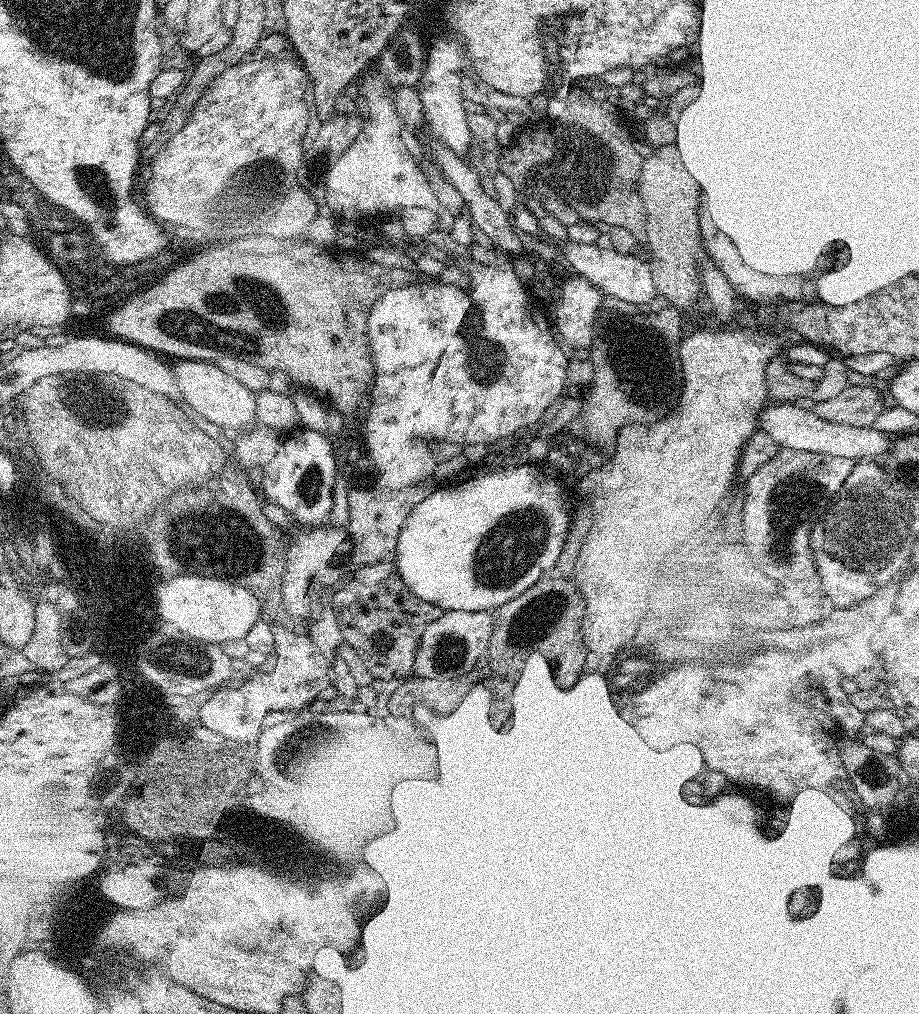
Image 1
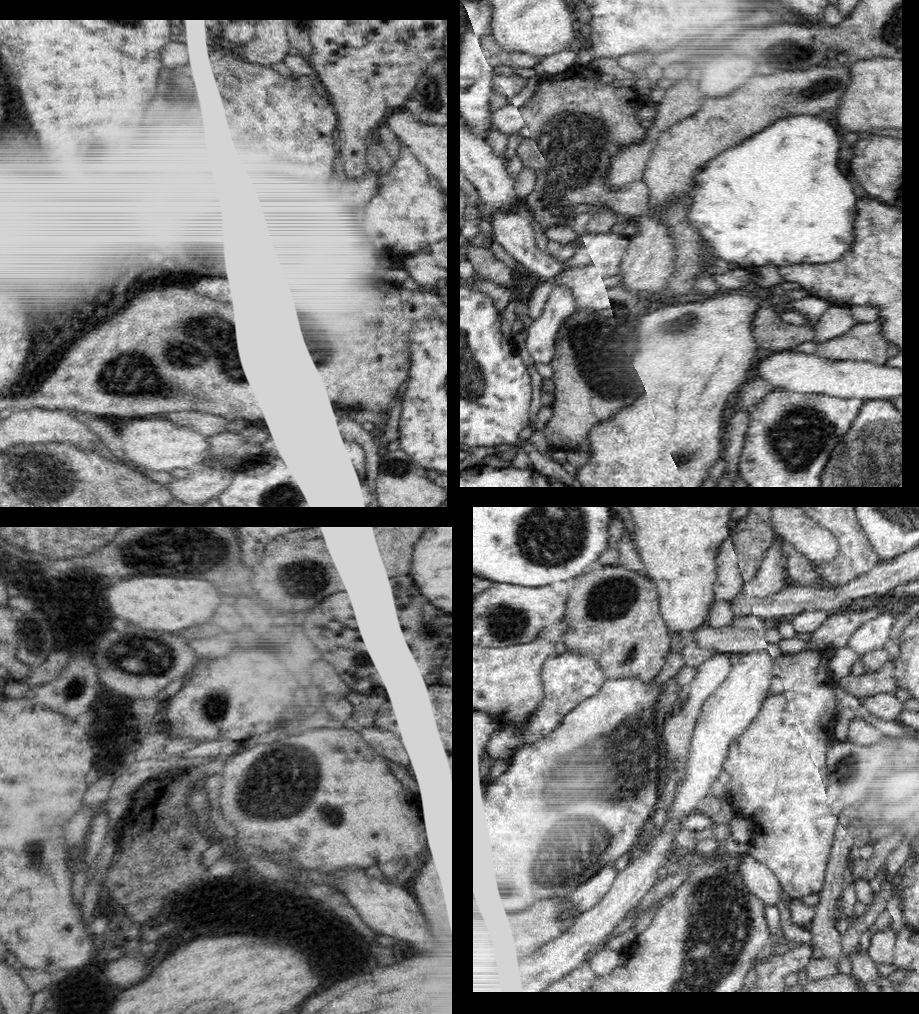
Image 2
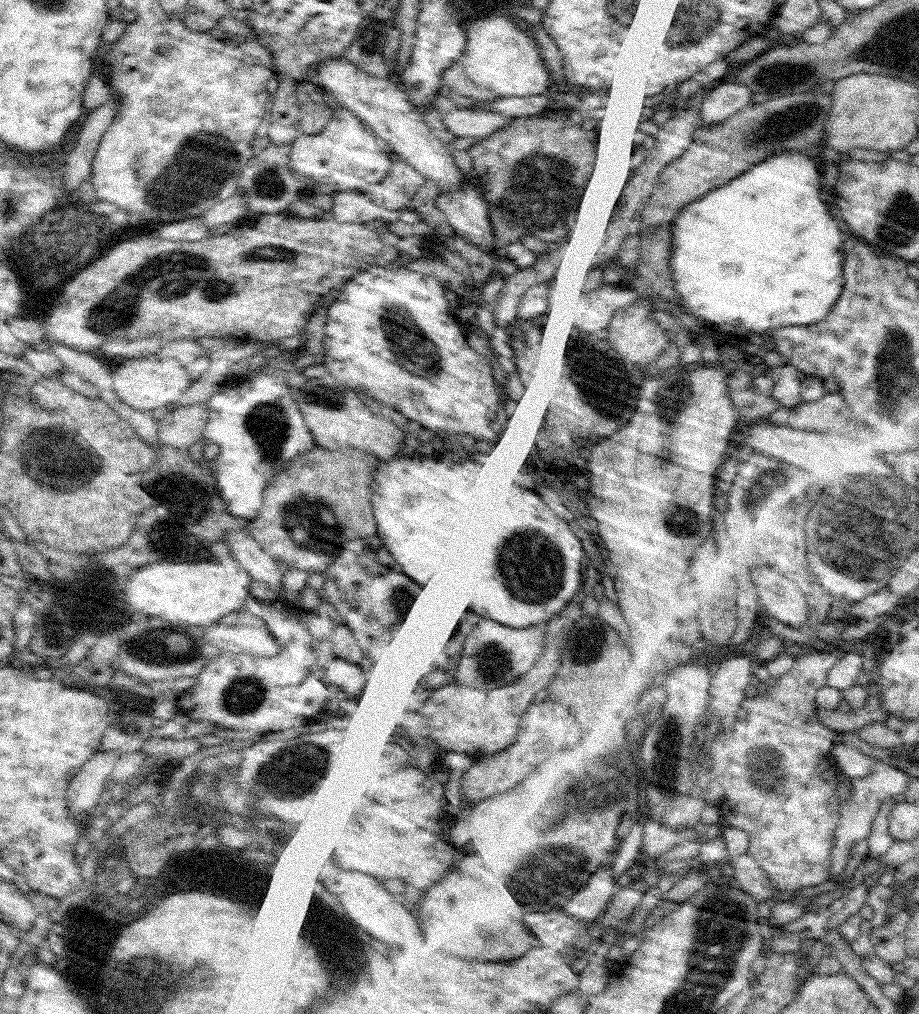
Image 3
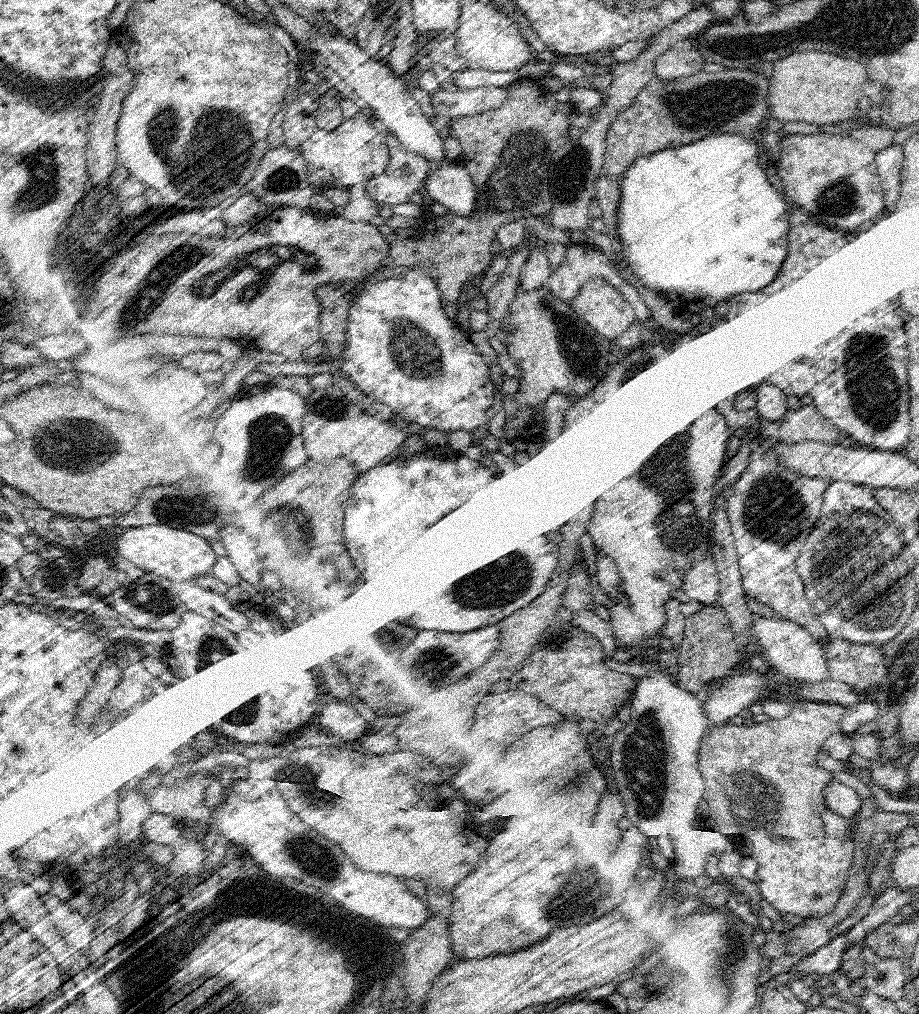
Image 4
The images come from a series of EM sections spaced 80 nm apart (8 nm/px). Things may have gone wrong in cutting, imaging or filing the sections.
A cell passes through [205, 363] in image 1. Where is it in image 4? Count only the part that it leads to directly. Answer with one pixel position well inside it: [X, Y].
[170, 393]

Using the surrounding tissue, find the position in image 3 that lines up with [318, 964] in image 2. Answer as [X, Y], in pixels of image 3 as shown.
[320, 962]

